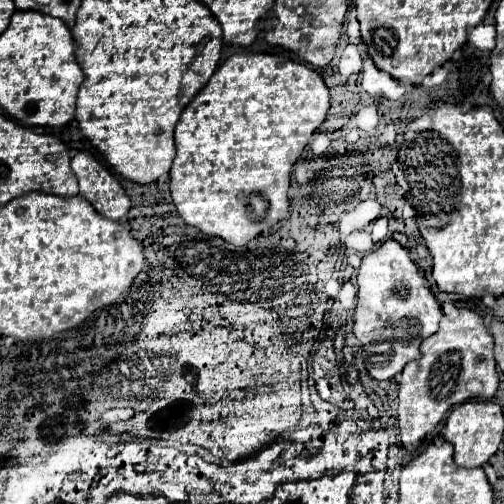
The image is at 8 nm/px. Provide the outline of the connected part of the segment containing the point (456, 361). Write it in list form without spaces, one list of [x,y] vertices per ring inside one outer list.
[[[459,309],[455,319],[443,317],[439,331],[421,343],[421,359],[405,365],[399,377],[399,431],[405,449],[415,451],[443,421],[445,413],[467,399],[491,399],[499,387],[493,359],[493,337],[471,309]]]

